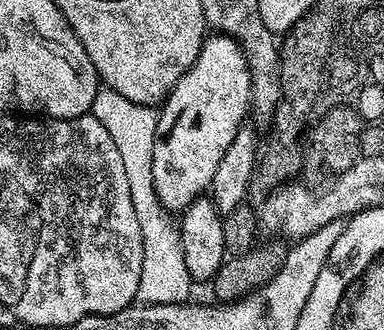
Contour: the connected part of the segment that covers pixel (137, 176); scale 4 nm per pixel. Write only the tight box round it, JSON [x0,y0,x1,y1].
[90,86,192,304]

